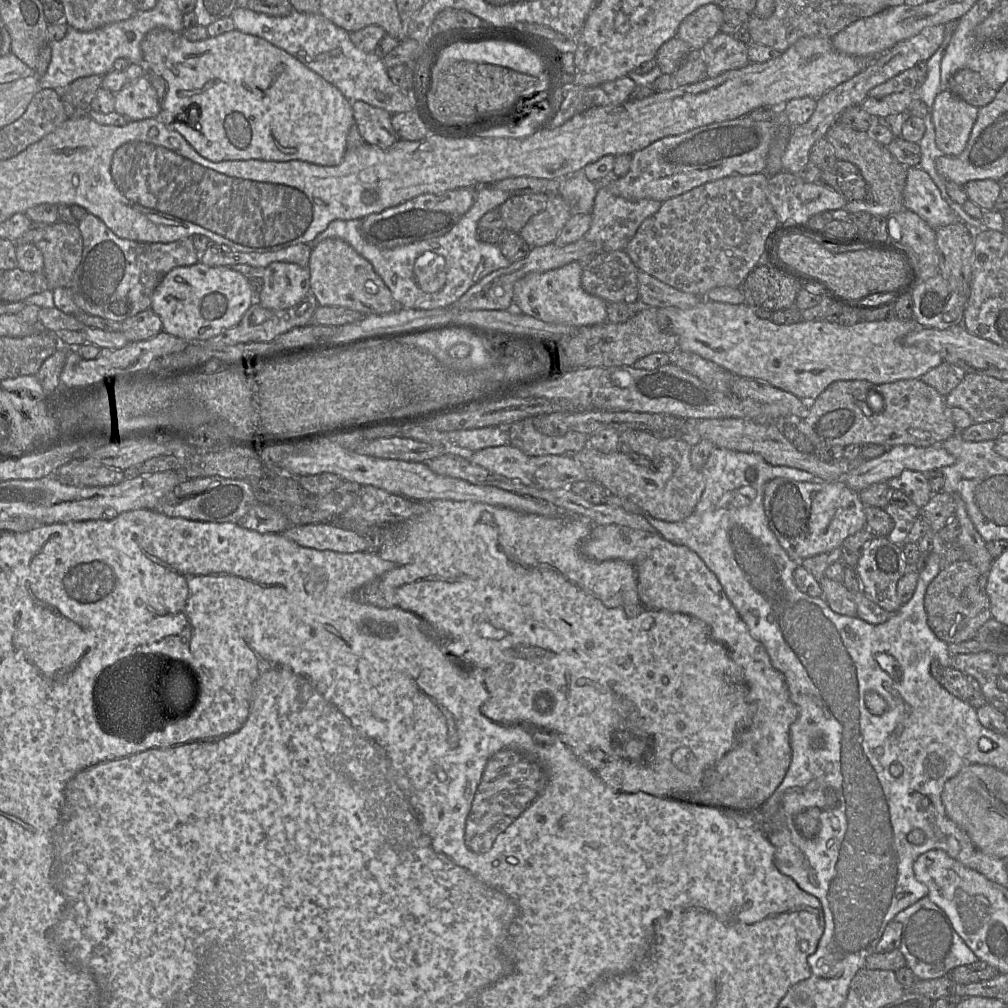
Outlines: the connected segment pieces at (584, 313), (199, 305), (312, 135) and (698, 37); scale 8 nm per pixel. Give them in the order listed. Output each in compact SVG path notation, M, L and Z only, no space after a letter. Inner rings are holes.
M573 261L560 268L530 273L514 285L513 305L518 311L548 323L567 324L576 328L608 321L607 302L587 293L581 285L582 261Z
M199 261L169 271L154 290L150 309L161 319L162 331L187 341L205 341L236 326L252 304L248 278L231 266L207 266Z
M164 28L150 31L141 42L143 61L147 70L160 75L167 84L167 92L162 102L162 111L158 118L171 130L177 131L204 158L212 162L227 160L265 160L290 161L302 160L321 166L337 166L347 152L347 137L351 126L355 123L352 103L334 85L306 67L297 58L274 46L263 38L245 34L237 29L205 40L192 42L182 33L172 32Z
M719 4L703 5L680 23L676 37L686 42L692 50L701 50L721 32L722 20L723 9Z

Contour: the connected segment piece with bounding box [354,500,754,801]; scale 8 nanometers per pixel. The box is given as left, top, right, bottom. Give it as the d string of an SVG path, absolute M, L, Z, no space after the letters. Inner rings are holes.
M434 500L429 502L429 509L412 519L407 521L385 525L372 533L373 548L370 552L374 552L386 561L393 562L395 567L379 577L378 579L368 583L355 592L355 599L363 604L372 605L377 608L393 608L399 607L405 611L414 613L422 618L428 626L436 633L439 642L444 650L459 664L467 667L478 673L488 691L488 699L482 706L481 712L491 721L505 726L520 725L533 728L536 730L552 733L560 738L560 740L591 770L593 770L604 783L615 791L624 793L646 792L648 794L669 798L679 801L689 801L690 796L696 792L702 785L706 771L711 768L721 757L728 753L735 745L739 734L751 722L754 710L746 696L746 688L743 680L743 675L740 667L730 658L727 648L715 641L709 632L707 625L701 620L682 613L673 613L663 610L651 610L646 608L640 601L637 588L637 574L633 565L621 560L594 561L580 552L580 547L583 542L589 537L592 530L592 524L586 518L573 516L569 514L561 514L555 517L541 516L536 514L521 513L509 508L493 506L480 502L461 502L451 500ZM631 736L644 737L651 742L651 758L649 762L636 762L616 755L618 746Z

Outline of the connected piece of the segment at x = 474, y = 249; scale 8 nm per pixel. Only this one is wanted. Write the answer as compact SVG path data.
M479 186L473 205L448 233L392 249L379 248L364 238L363 219L333 220L310 244L313 248L327 238L346 241L372 264L394 299L404 308L432 310L449 307L486 275L511 264L498 244L482 242L477 236L478 222L482 216L498 208L509 197L507 192L494 186Z

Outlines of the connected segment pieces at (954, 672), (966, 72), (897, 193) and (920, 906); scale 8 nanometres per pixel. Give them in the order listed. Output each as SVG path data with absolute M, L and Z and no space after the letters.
M943 669L939 683L952 695L975 709L987 703L976 679L957 669Z
M967 68L957 71L950 78L948 90L977 108L992 102L997 94L997 90L991 88L978 72Z
M837 123L829 128L825 138L833 146L837 160L848 161L859 170L859 176L868 185L874 202L848 201L844 207L849 214L867 212L872 216L888 218L904 209L903 191L906 183L907 168L900 164L888 151L887 147L873 139L867 131L857 131L848 125Z
M928 896L899 912L893 920L903 925L899 950L918 980L941 978L957 967L978 960L974 952L957 934L947 914Z

